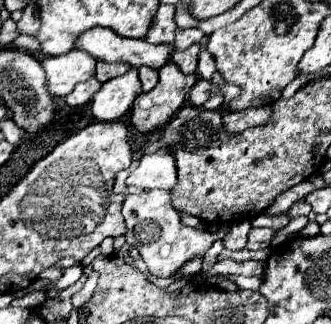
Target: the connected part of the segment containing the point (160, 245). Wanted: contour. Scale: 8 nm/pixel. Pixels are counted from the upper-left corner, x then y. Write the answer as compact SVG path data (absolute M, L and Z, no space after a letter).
M145 190L141 194L129 194L123 202L123 214L127 224L127 242L135 246L151 274L159 278L173 276L189 258L203 256L205 250L218 239L223 239L229 232L230 226L220 226L218 234L212 234L207 230L187 228L181 224L179 212L171 206L171 192L163 190Z

